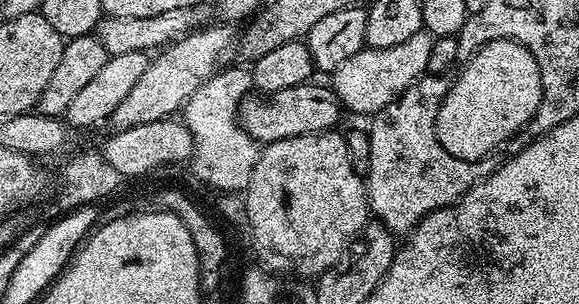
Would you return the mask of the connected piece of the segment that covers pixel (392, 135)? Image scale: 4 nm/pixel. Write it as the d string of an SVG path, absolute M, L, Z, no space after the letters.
M426 74L392 104L383 106L383 110L376 112L371 120L373 125L368 125L367 128L371 142L367 173L369 211L394 234L412 232L427 214L440 208L450 208L473 187L473 176L469 176L469 172L461 172L461 168L457 168L453 160L445 160L445 164L437 160L439 138L433 140L436 136L436 115L440 108L437 96L437 74Z

